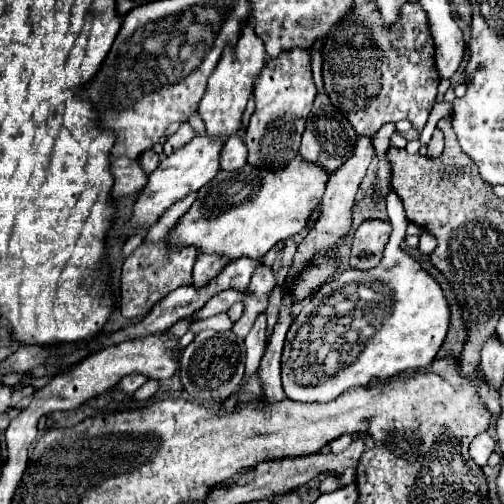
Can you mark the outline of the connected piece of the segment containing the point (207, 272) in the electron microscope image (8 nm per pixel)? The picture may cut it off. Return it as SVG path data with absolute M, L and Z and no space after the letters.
M198 256L194 264L194 286L206 286L222 268L226 266L226 260L222 256Z

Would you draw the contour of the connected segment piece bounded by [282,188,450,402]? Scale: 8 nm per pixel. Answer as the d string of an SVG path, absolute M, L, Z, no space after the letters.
M392 188L386 198L386 210L394 232L390 236L390 242L386 244L380 264L372 270L350 268L342 274L336 274L334 280L324 284L292 320L282 352L282 386L290 400L330 402L352 386L384 382L404 370L426 368L426 364L436 358L450 328L448 300L440 284L402 248L402 238L408 220L404 216L402 200Z

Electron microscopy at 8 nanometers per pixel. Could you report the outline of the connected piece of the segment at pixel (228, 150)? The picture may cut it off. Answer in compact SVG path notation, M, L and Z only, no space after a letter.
M232 136L222 150L222 170L238 170L246 164L246 144L242 144L242 136Z

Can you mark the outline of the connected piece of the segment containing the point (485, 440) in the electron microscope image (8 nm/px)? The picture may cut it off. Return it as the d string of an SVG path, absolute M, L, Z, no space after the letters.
M484 432L482 436L476 436L472 440L472 444L470 444L470 456L472 456L472 460L478 466L486 466L486 460L494 452L494 448L496 448L496 440L488 432Z

